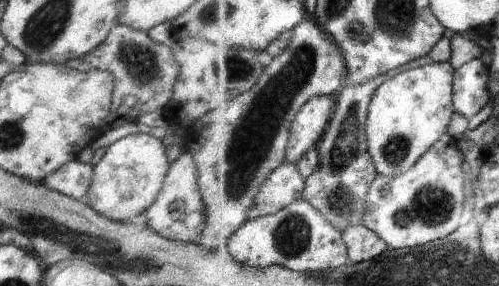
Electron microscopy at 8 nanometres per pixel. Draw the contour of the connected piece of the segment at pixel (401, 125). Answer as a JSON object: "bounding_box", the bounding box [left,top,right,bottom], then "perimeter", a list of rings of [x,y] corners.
{"bounding_box":[368,62,456,177],"perimeter":[[[452,62],[432,63],[425,67],[415,68],[400,73],[389,79],[378,89],[374,101],[370,105],[368,135],[371,139],[371,155],[375,155],[375,163],[379,163],[379,173],[397,177],[415,167],[429,149],[447,133],[451,119],[455,115],[455,76],[456,67]]]}

